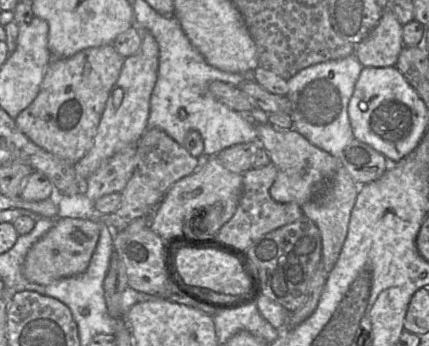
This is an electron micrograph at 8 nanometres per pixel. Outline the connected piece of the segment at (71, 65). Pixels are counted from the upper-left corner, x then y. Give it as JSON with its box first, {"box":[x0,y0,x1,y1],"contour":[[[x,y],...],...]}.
{"box":[16,44,124,165],"contour":[[[113,44],[88,48],[69,58],[54,58],[37,97],[18,115],[16,125],[36,145],[75,165],[93,146],[107,100],[124,61]]]}

